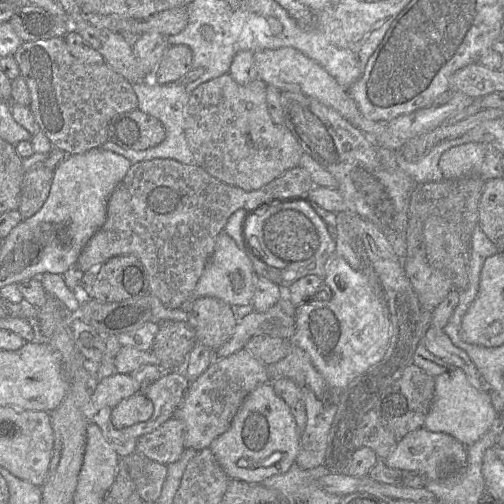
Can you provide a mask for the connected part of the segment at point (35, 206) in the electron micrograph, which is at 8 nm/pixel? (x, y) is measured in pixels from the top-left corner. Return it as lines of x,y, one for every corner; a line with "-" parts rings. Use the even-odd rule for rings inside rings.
37,163
25,173
18,207
22,221
42,208
49,196
53,176
54,171
45,167
43,163

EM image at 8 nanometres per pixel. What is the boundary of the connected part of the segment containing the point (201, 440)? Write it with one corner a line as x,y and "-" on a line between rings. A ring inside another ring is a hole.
245,348
229,356
215,359
203,374
190,383
182,404
175,412
174,417
180,419
185,424
185,448
195,449
197,451
209,448
214,439
225,433
230,428
235,415
249,393
259,385
269,381
267,365
254,357

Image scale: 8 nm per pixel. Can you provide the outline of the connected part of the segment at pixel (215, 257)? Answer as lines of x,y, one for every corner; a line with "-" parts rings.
222,230
217,236
214,252
207,262
192,296
180,308
188,312
193,300
205,296
219,298
231,306
252,304
255,275
248,254
240,249
234,239

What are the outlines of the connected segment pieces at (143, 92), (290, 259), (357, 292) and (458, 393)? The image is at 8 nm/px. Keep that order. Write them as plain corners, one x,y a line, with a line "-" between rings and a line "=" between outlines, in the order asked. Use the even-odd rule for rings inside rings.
148,79
134,84
133,90
138,98
137,109
155,117
162,123
165,129
165,139
157,146
146,150
124,149
110,140
102,144
99,148
119,154
128,159
132,164
156,158
173,159
184,165
196,164
185,135
186,110
190,98
190,94
186,91
185,87
178,82
160,85
152,79
=
290,209
279,211
265,222
264,241
269,259
262,261
278,269
309,259
319,247
319,235
314,224
301,212
=
333,254
325,265
324,284
329,288
329,300
312,300
296,306
296,327
291,343
305,350
326,382
343,390
354,378
366,372
382,359
390,340
391,324
382,287
364,268
352,268
347,261
=
453,368
435,377
435,392
424,421
425,429
449,434
468,447
496,425
498,411
491,401
490,394
472,386
461,369

